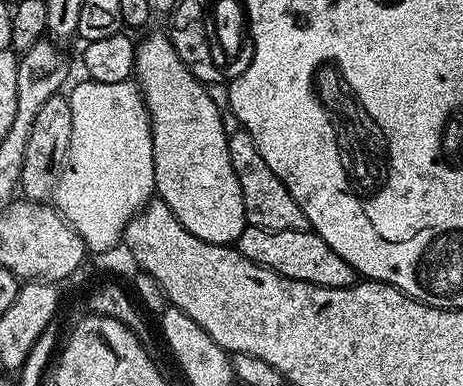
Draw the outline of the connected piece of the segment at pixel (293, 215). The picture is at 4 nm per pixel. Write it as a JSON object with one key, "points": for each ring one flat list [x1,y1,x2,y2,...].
{"points":[[243,128,228,135,230,148,230,164,234,168,234,176,238,176,238,184,242,187,242,204,244,205,244,220,247,225,277,230,278,232,302,232,309,229,306,212,290,196,286,184,270,172,270,164,262,160,262,152,258,152,258,144,254,144,254,136]]}

